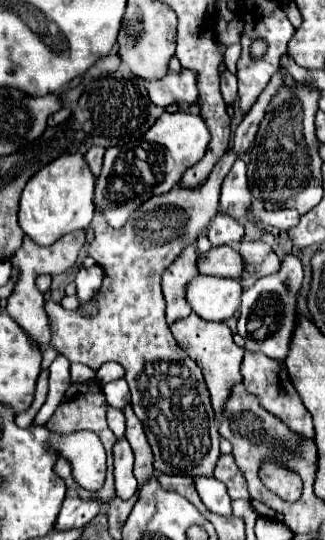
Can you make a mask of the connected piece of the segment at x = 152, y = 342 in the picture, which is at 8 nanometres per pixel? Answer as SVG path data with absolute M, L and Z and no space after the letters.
M279 69L273 79L269 81L269 85L265 87L265 91L259 95L257 103L251 107L251 111L245 115L245 119L239 123L235 137L233 137L233 145L227 151L227 155L221 157L221 161L215 165L215 169L211 171L211 185L201 185L193 191L183 189L181 185L173 187L169 193L163 195L153 195L151 199L147 199L145 203L141 203L139 209L135 209L127 223L119 229L113 229L101 211L95 211L95 217L91 221L91 229L95 233L95 239L89 243L87 255L93 257L95 261L99 261L99 265L105 269L105 279L101 285L101 291L95 295L95 307L97 307L97 315L91 317L89 323L81 323L81 311L67 311L63 309L59 303L55 301L47 301L45 303L45 311L51 317L51 327L53 327L53 339L51 339L51 347L55 347L61 355L65 355L71 363L83 363L89 365L91 369L99 369L103 363L107 361L115 361L125 369L125 381L129 383L131 389L131 407L135 411L135 415L139 417L139 421L143 423L145 435L153 447L155 453L155 469L163 471L167 475L189 475L189 477L197 477L197 475L205 475L205 477L213 477L213 467L219 459L219 427L217 427L217 419L215 419L215 411L211 407L211 399L209 399L209 391L205 385L205 379L201 375L199 365L177 345L175 337L169 331L169 325L165 321L165 299L161 295L161 271L165 271L167 263L173 263L173 259L189 245L195 243L195 239L209 227L211 219L217 215L215 209L215 201L219 201L219 189L221 183L229 173L229 169L233 166L235 159L239 153L247 151L253 135L257 133L257 127L261 123L261 119L265 117L265 109L269 105L269 99L277 93L277 87L283 85L283 75L287 71Z

